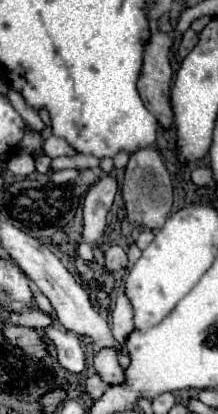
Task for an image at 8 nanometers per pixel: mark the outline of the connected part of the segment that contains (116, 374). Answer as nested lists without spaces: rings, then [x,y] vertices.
[[[102,350],[98,356],[94,356],[94,368],[108,385],[125,382],[124,372],[117,361],[116,350]]]

